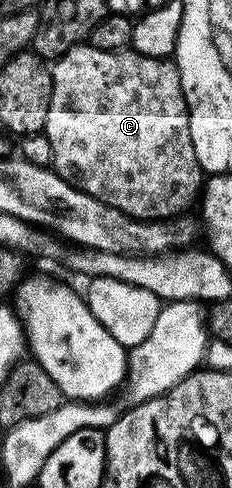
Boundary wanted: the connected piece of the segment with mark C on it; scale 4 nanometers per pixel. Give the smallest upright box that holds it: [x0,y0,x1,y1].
[43,42,205,220]

